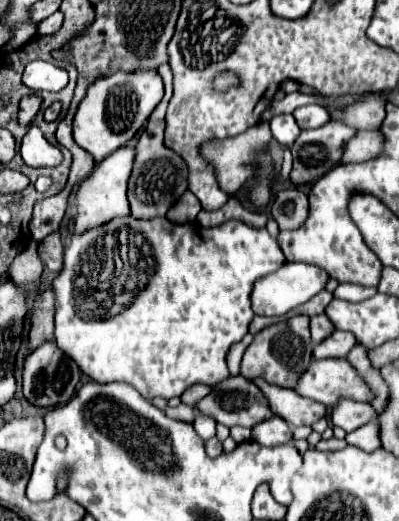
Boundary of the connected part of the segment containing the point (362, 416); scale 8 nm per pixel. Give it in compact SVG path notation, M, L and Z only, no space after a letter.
M340 398L340 402L332 408L332 424L352 432L366 422L376 418L376 410L366 402L356 402L350 398Z

